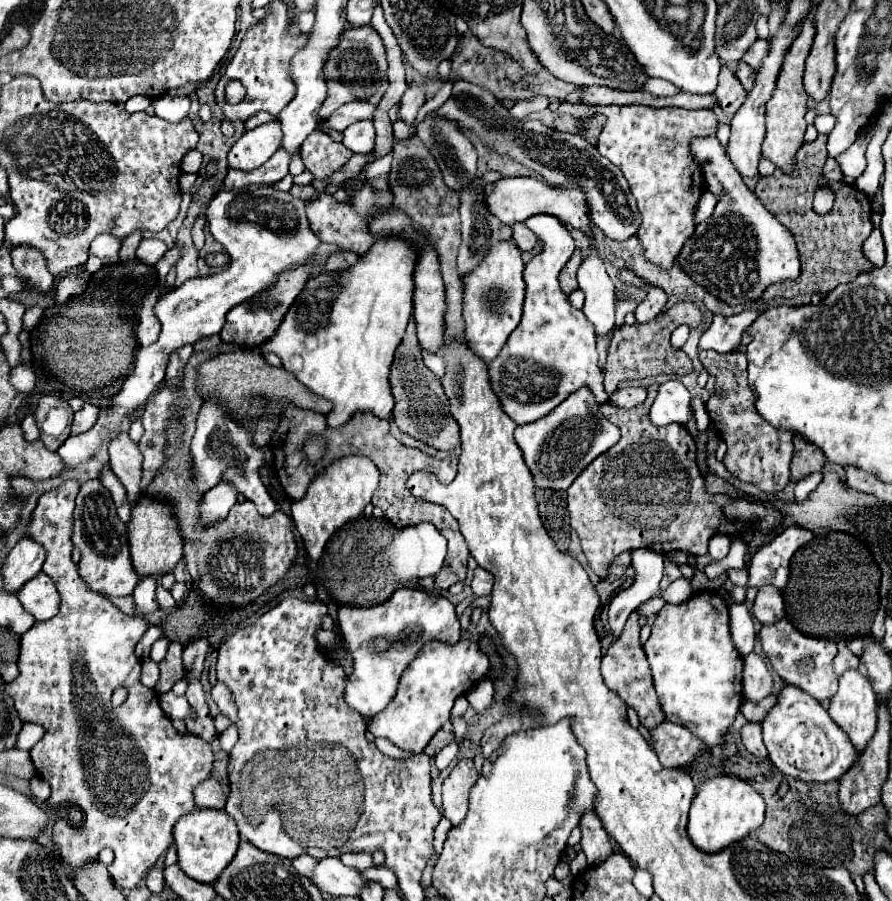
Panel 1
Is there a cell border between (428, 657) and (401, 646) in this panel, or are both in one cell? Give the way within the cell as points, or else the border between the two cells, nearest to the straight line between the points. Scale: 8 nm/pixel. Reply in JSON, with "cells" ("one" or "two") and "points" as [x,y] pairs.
{"cells":"two","points":[[391,701],[397,693],[397,686],[405,668],[417,657],[419,650],[427,642],[439,641],[455,645],[462,641],[464,637]]}

